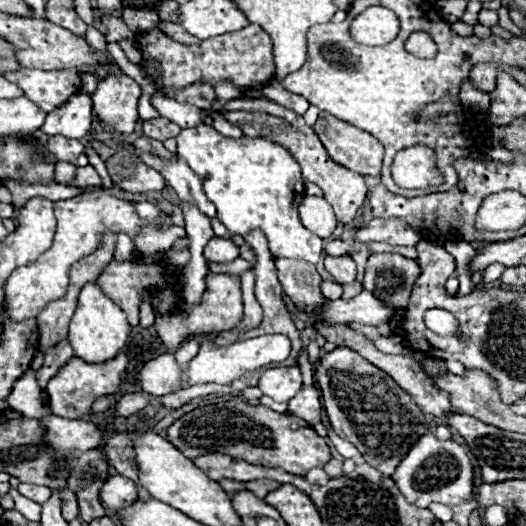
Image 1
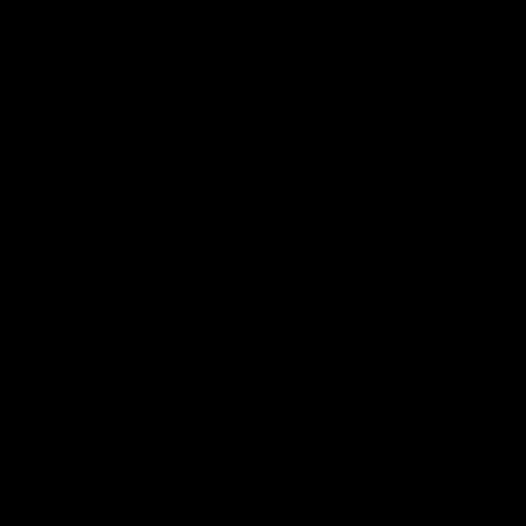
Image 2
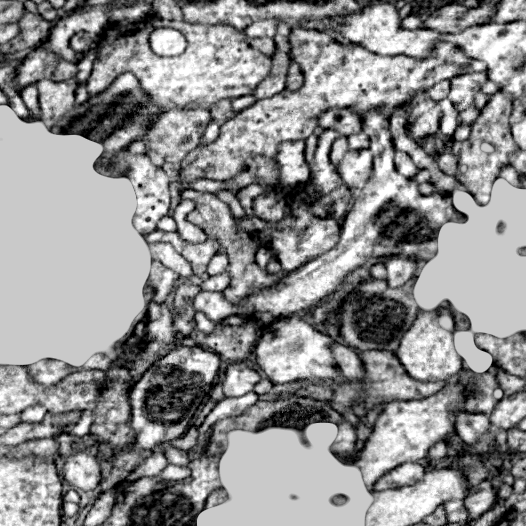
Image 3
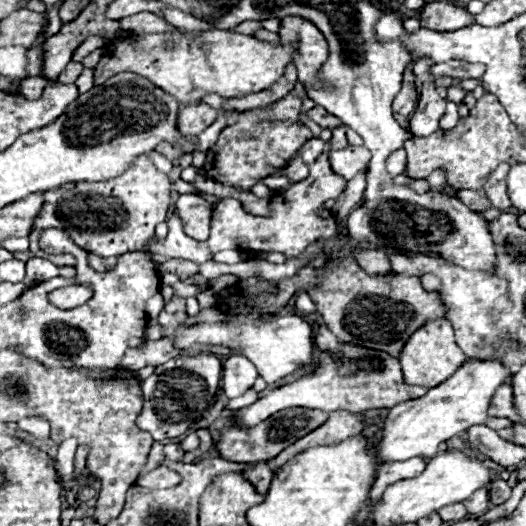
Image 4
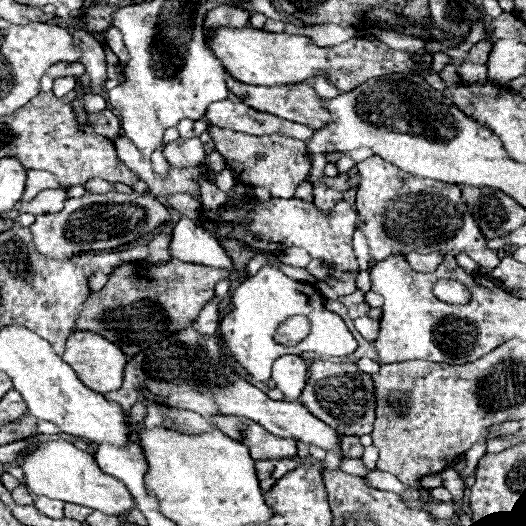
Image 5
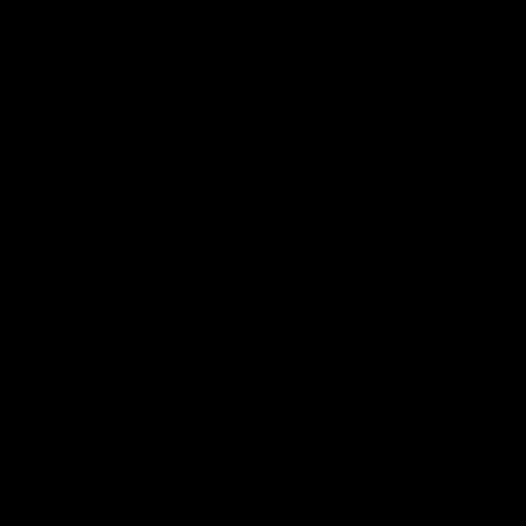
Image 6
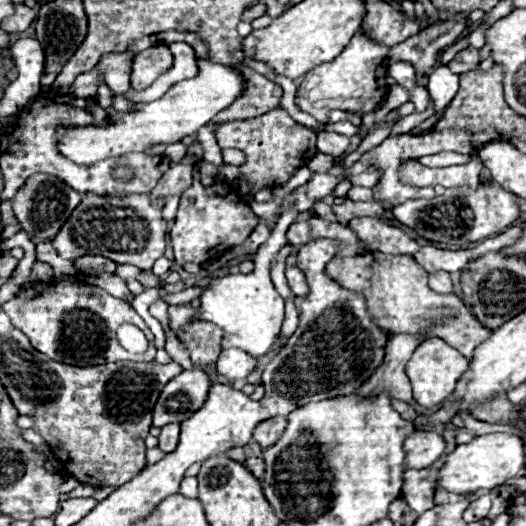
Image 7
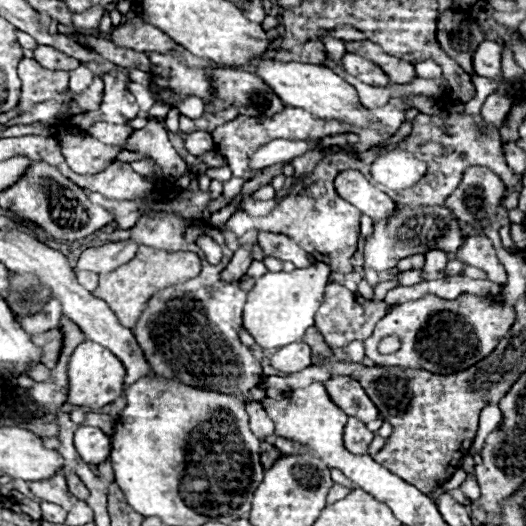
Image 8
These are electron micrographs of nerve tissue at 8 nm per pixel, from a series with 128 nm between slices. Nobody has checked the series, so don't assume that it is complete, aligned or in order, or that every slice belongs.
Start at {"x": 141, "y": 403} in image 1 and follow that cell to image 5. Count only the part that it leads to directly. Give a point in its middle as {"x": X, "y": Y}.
{"x": 208, "y": 319}

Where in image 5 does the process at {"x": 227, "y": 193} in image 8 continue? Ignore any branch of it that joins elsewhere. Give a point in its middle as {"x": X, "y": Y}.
{"x": 261, "y": 301}

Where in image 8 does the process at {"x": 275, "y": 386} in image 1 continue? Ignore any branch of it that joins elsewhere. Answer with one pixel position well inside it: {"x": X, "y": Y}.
{"x": 293, "y": 357}

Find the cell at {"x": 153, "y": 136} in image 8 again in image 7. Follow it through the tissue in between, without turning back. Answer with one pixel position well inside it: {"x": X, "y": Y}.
{"x": 478, "y": 115}

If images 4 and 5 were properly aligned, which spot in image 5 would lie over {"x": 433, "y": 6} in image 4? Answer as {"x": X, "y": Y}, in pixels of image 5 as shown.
{"x": 92, "y": 6}

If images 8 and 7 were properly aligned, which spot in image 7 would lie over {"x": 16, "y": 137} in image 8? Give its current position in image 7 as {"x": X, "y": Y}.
{"x": 509, "y": 137}

